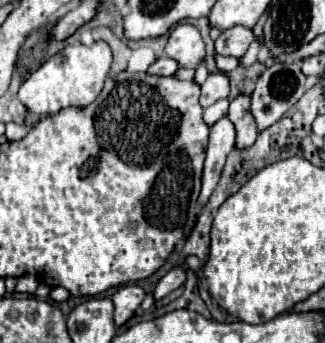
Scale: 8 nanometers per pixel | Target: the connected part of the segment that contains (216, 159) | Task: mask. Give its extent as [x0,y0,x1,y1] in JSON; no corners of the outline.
[198,116,234,206]

